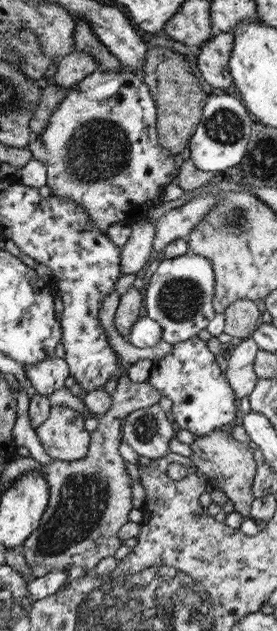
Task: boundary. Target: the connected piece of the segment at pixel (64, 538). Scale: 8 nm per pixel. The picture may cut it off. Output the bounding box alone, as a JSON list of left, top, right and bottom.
[21,290,172,586]

